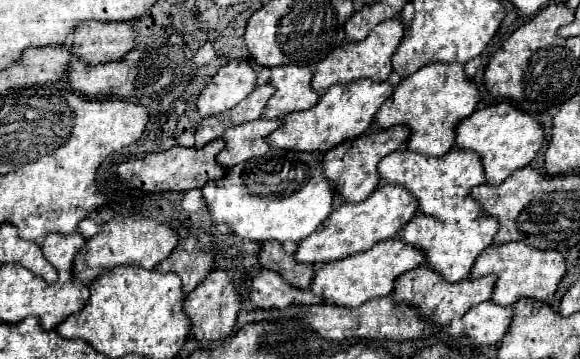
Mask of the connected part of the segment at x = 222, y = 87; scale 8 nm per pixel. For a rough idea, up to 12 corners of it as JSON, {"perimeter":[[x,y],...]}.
{"perimeter":[[243,60],[223,66],[197,100],[203,118],[223,114],[257,88]]}

